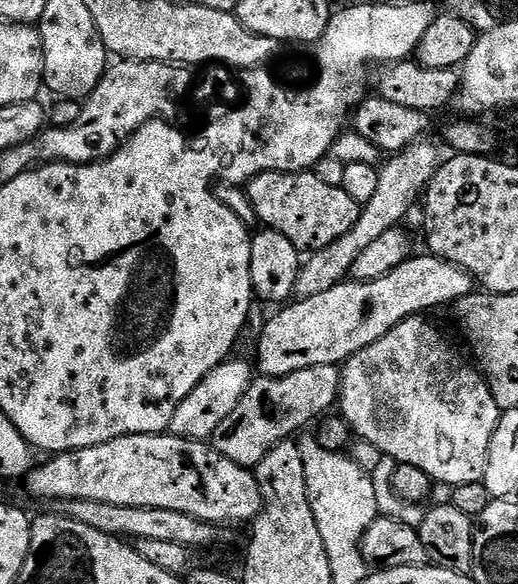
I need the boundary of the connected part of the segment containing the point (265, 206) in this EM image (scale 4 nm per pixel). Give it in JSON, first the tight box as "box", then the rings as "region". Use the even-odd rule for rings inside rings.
{"box":[245,171,360,253],"region":[[[264,171],[249,180],[245,188],[258,219],[271,231],[278,231],[300,253],[313,253],[332,245],[352,225],[356,225],[360,206],[342,186],[325,183],[318,173]],[[250,187],[250,188],[249,188]]]}

